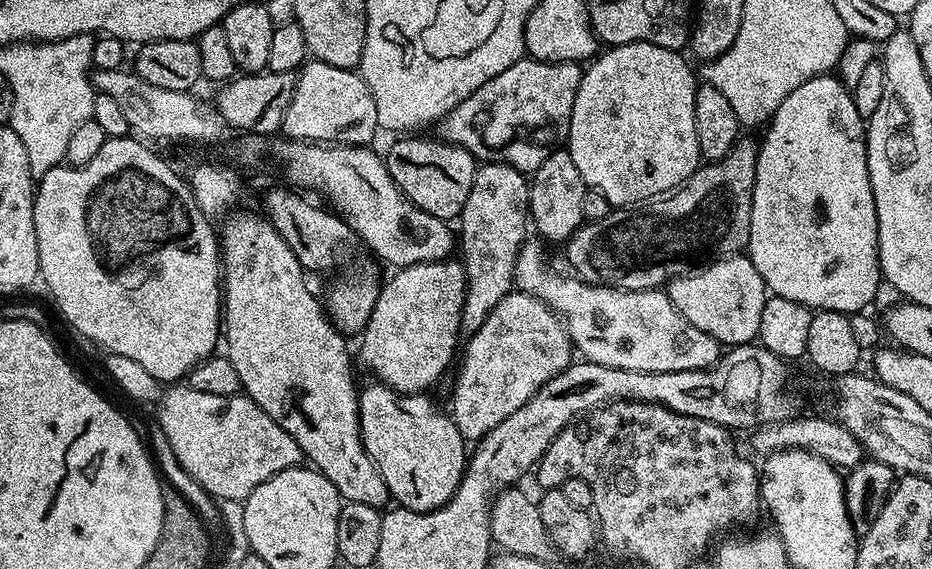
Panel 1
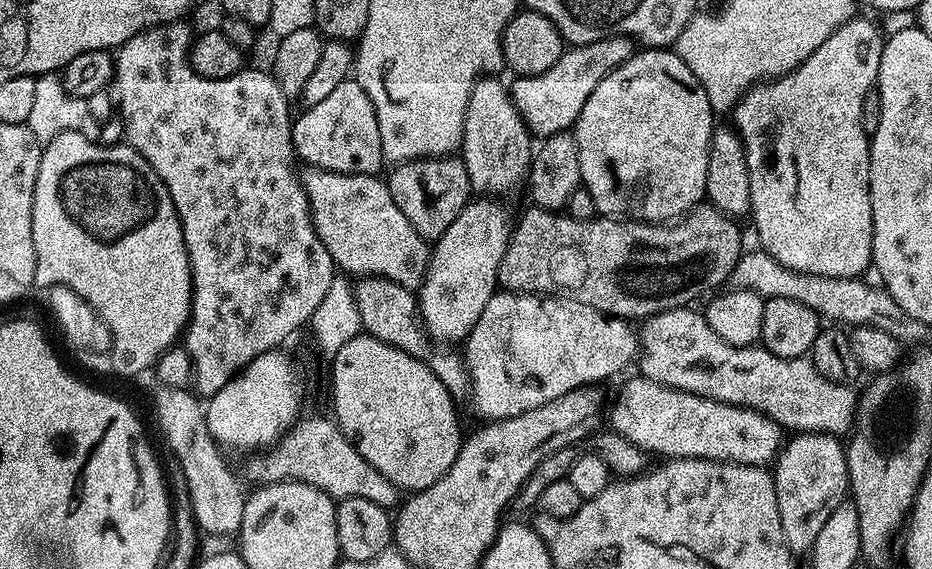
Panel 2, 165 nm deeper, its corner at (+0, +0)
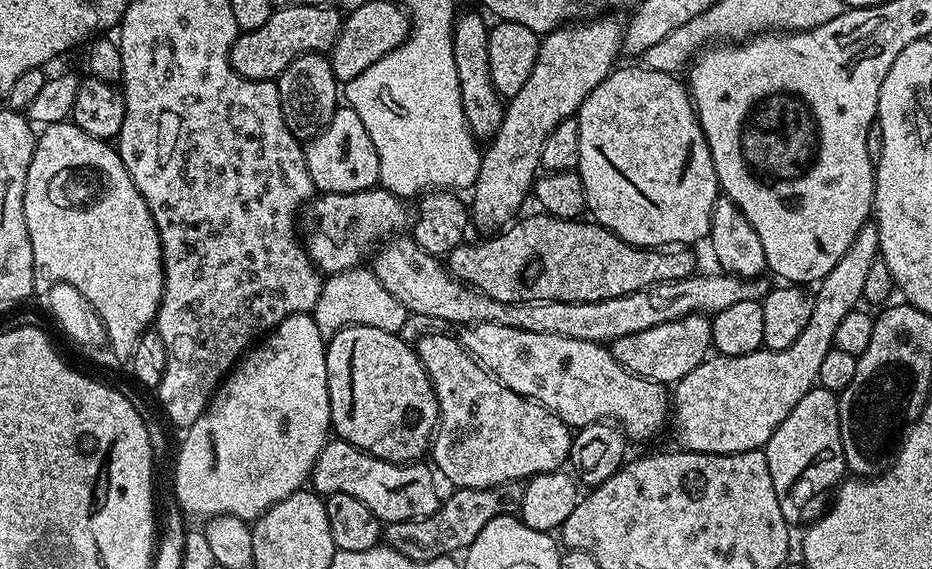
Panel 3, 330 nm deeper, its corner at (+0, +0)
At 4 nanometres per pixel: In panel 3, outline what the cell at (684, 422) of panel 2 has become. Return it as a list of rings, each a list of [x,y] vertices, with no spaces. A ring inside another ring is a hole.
[[[494,322],[469,324],[459,333],[460,345],[482,365],[502,386],[514,390],[514,394],[535,400],[550,411],[569,429],[579,430],[591,424],[611,422],[624,433],[629,441],[648,440],[659,434],[670,420],[670,392],[656,380],[647,380],[627,372],[612,357],[604,344],[586,342],[578,338],[566,338],[562,334],[538,334],[530,330],[518,330],[514,326],[498,326]]]

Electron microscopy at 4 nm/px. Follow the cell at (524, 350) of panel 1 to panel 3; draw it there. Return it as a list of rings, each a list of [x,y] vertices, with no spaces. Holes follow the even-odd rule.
[[[707,315],[683,316],[662,326],[650,326],[650,330],[638,330],[638,334],[626,334],[611,341],[612,357],[627,372],[647,380],[656,380],[665,386],[675,385],[694,366],[707,360],[712,348],[712,321]]]

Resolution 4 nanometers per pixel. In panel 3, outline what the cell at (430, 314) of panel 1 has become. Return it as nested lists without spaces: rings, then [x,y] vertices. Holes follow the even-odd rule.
[[[597,18],[583,22],[573,22],[555,28],[541,39],[538,58],[534,62],[534,70],[530,70],[530,78],[522,85],[522,90],[514,94],[507,101],[502,126],[487,141],[480,157],[480,169],[476,183],[470,189],[470,220],[473,225],[488,230],[500,230],[513,223],[516,211],[524,204],[524,199],[529,199],[533,191],[538,173],[541,171],[540,159],[542,158],[542,145],[546,138],[550,138],[550,130],[564,120],[573,119],[579,113],[582,102],[607,78],[608,73],[617,67],[616,55],[622,52],[622,24],[609,18]]]

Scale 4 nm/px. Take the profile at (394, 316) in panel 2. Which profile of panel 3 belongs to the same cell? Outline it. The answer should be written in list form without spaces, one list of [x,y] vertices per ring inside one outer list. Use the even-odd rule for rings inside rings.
[[[443,330],[428,332],[425,336],[415,341],[414,347],[416,349],[416,357],[419,358],[422,362],[422,366],[428,372],[428,377],[430,378],[432,389],[436,395],[436,401],[438,402],[438,410],[440,411],[440,416],[436,420],[436,430],[430,445],[430,457],[432,456],[433,460],[431,460],[431,463],[434,465],[435,471],[439,473],[441,477],[444,475],[445,478],[452,483],[452,486],[456,488],[489,488],[490,486],[498,486],[502,482],[510,482],[511,480],[524,482],[533,476],[537,476],[540,472],[554,472],[565,467],[572,450],[573,433],[570,431],[568,425],[563,424],[549,408],[542,407],[540,404],[536,403],[535,400],[527,400],[525,396],[514,394],[514,390],[502,386],[502,382],[495,380],[494,377],[460,345],[459,339],[457,339],[455,335],[447,336]]]

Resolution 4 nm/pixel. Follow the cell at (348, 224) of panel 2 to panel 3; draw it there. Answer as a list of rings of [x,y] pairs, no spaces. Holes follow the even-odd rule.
[[[404,234],[389,239],[371,257],[370,267],[378,282],[382,282],[382,286],[386,286],[386,290],[390,290],[390,294],[394,294],[394,298],[398,298],[398,302],[414,315],[429,315],[438,322],[444,323],[445,320],[459,326],[494,322],[498,326],[514,326],[538,334],[562,334],[566,338],[595,344],[611,342],[626,334],[638,334],[638,330],[650,330],[650,326],[662,326],[683,316],[715,314],[726,310],[726,306],[734,306],[734,302],[760,300],[770,291],[767,279],[732,276],[729,272],[716,270],[713,276],[693,274],[631,292],[622,298],[606,298],[602,302],[567,304],[546,300],[534,304],[503,304],[463,280],[457,280],[437,257],[426,254],[422,246]]]

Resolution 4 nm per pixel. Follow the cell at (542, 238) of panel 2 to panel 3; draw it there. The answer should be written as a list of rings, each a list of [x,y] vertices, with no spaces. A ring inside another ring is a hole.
[[[539,214],[517,219],[499,234],[477,244],[465,242],[446,257],[446,267],[457,280],[463,280],[482,294],[503,304],[530,302],[531,304],[553,300],[554,302],[602,302],[606,298],[622,298],[631,292],[649,288],[662,282],[681,280],[697,271],[695,251],[680,246],[675,250],[653,250],[636,248],[618,238],[601,224],[578,220],[559,220],[557,216]]]

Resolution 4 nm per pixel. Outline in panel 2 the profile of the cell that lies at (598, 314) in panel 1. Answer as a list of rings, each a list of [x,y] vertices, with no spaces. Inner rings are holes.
[[[692,306],[667,308],[639,325],[639,375],[695,396],[753,408],[778,422],[781,428],[793,428],[791,431],[796,434],[826,432],[840,438],[851,429],[858,399],[855,387],[822,378],[808,358],[778,358],[769,348],[750,344],[736,348],[714,334],[703,311],[694,309]]]

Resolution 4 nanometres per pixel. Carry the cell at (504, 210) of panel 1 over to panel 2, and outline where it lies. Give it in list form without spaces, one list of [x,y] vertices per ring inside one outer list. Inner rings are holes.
[[[489,74],[477,80],[474,90],[470,90],[464,133],[458,149],[472,192],[480,198],[505,198],[519,184],[521,187],[527,181],[534,151],[533,137],[524,125],[520,111],[514,106],[509,89],[496,79],[500,78]]]

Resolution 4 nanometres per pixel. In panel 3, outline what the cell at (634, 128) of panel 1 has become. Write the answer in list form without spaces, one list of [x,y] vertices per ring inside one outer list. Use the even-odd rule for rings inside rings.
[[[639,66],[639,68],[617,67],[608,73],[606,79],[598,82],[598,86],[594,86],[594,90],[590,90],[586,102],[582,102],[578,113],[580,121],[578,171],[582,178],[582,186],[586,190],[587,211],[590,216],[592,212],[591,219],[595,223],[601,224],[604,228],[609,228],[615,236],[622,238],[628,244],[633,244],[636,248],[660,250],[665,246],[696,246],[692,244],[698,243],[699,240],[703,241],[707,237],[714,202],[720,192],[720,180],[716,177],[714,162],[710,158],[710,146],[706,142],[706,134],[700,125],[696,105],[692,102],[692,93],[688,91],[685,81],[681,77],[679,80],[678,77],[680,76],[671,72],[663,72],[645,66]]]

